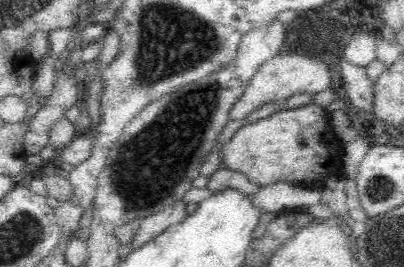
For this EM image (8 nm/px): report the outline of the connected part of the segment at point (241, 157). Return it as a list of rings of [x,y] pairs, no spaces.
[[[315,104],[276,110],[267,117],[242,125],[233,134],[230,141],[223,144],[221,155],[214,155],[214,158],[219,159],[220,163],[224,164],[231,173],[243,173],[249,178],[249,181],[257,183],[263,189],[275,181],[318,188],[323,185],[323,179],[327,179],[329,175],[345,175],[340,154],[342,146],[334,137],[333,128],[329,123],[329,115],[330,109]]]

